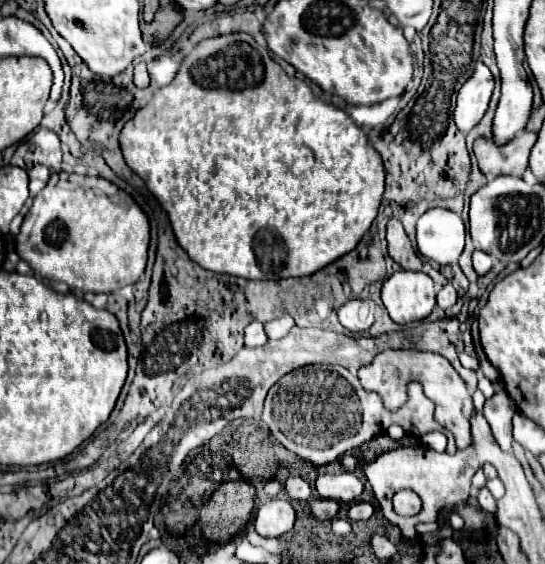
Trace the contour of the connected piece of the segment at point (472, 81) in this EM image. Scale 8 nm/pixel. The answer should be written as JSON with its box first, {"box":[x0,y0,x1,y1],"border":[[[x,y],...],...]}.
{"box":[454,61,494,133],"border":[[[478,61],[470,79],[458,91],[458,103],[454,111],[454,121],[460,131],[468,133],[484,117],[490,97],[494,91],[494,77],[490,69]]]}

